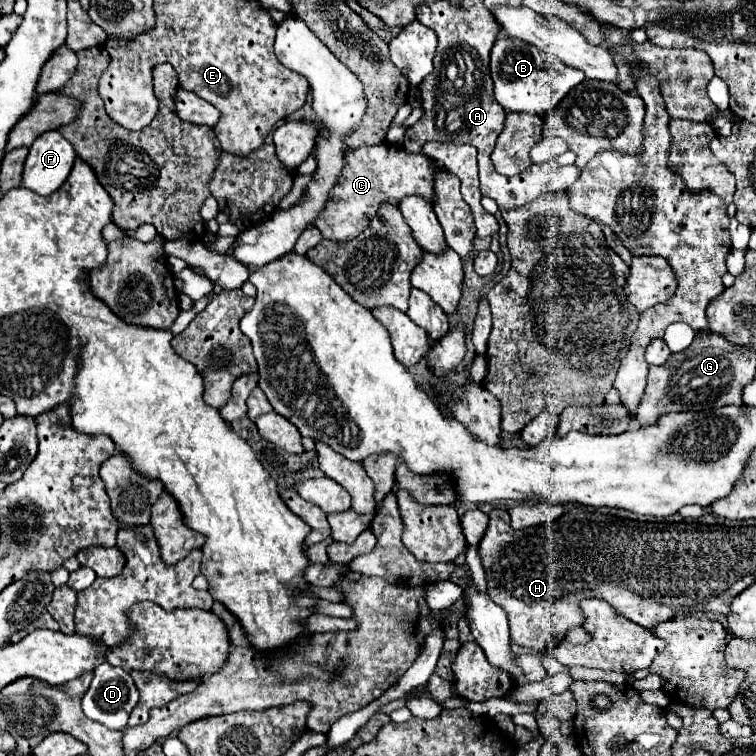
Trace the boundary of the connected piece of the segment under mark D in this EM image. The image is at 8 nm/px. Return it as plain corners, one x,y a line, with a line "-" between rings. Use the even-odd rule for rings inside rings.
104,662
94,670
94,680
82,700
82,710
88,718
108,726
110,730
124,730
136,702
138,702
138,690
134,686
132,676
122,668
114,668
108,662

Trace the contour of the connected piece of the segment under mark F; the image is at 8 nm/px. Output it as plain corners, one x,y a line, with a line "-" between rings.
58,130
44,132
30,146
22,184
40,196
50,196
68,178
76,152

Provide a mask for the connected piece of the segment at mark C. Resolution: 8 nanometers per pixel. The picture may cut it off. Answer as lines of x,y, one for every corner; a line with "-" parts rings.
378,144
378,146
364,146
350,150
344,156
344,168
336,180
336,186
332,188
328,206
320,212
320,216
312,222
324,238
336,240
336,242
348,242
356,238
376,216
380,204
388,202
398,206
406,196
420,196
426,202
434,204
434,176
436,168
430,162
430,158
422,154
410,154
404,152
404,148
396,144

